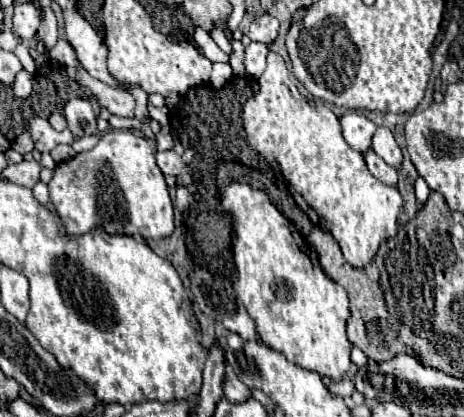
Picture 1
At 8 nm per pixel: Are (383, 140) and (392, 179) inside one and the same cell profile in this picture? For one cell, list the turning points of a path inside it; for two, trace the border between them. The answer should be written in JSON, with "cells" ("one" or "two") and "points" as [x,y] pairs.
{"cells":"two","points":[[371,148],[390,167],[397,170]]}

